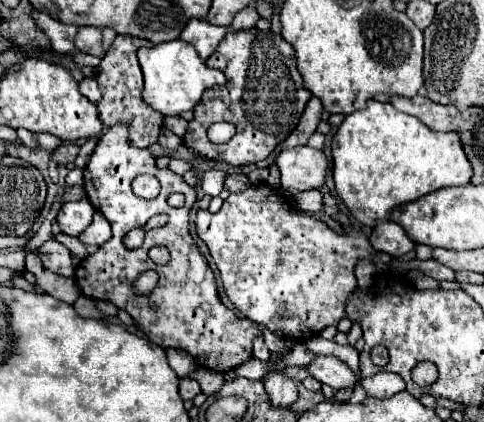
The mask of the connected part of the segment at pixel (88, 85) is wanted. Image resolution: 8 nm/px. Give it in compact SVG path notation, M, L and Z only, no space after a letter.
M84 78L84 80L78 84L78 88L80 88L80 92L82 92L92 104L98 104L98 102L102 100L102 92L100 92L100 88L98 88L98 84L96 84L94 78Z

